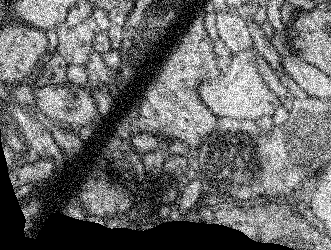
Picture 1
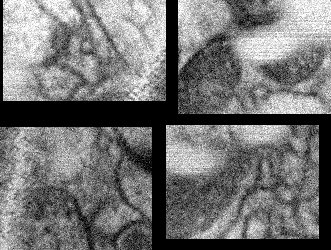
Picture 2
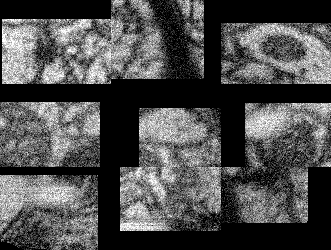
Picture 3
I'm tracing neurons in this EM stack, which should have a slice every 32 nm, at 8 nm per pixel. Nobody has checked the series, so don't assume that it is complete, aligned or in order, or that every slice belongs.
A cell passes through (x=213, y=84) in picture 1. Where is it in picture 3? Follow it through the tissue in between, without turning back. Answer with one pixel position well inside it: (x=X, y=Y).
(x=168, y=123)

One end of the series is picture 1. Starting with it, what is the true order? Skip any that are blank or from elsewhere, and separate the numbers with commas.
1, 2, 3

